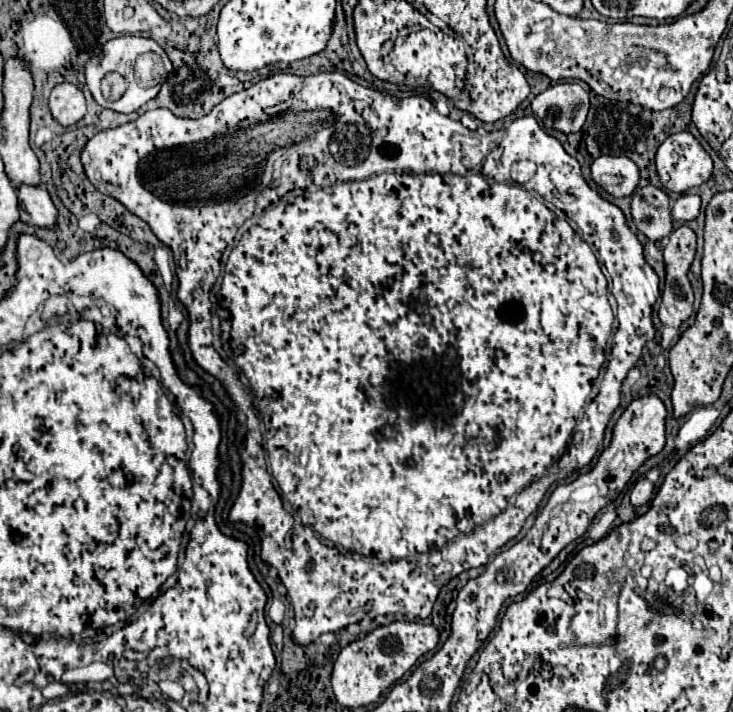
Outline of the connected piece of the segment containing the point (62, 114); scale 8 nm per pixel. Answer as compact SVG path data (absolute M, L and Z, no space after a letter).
M62 82L50 94L50 112L54 120L68 128L86 116L86 100L78 86Z

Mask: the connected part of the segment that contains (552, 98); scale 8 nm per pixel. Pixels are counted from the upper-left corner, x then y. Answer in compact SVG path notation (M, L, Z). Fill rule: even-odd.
M576 82L554 84L532 100L532 110L548 130L572 134L586 122L588 92Z

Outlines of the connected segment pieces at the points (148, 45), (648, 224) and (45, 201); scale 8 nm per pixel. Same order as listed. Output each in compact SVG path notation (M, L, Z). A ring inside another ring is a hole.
M118 36L112 38L110 42L104 44L102 54L98 54L96 58L92 58L86 64L86 84L94 96L94 100L102 106L102 108L110 108L114 112L122 112L122 114L132 114L136 112L142 104L146 104L148 100L156 98L160 86L154 88L140 88L134 78L134 62L142 52L156 52L164 58L164 62L168 62L168 70L173 70L173 65L169 60L166 52L152 40L152 38L144 38L144 36ZM128 80L128 82L126 82Z
M656 186L638 188L632 194L632 216L636 228L652 242L668 238L674 228L670 216L670 198Z
M20 186L18 190L20 220L36 228L54 228L58 210L42 186Z

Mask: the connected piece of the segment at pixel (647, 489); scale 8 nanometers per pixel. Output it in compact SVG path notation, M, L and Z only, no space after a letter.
M638 480L636 486L632 488L630 502L632 502L632 506L642 506L652 498L652 494L654 494L654 484L648 480Z

